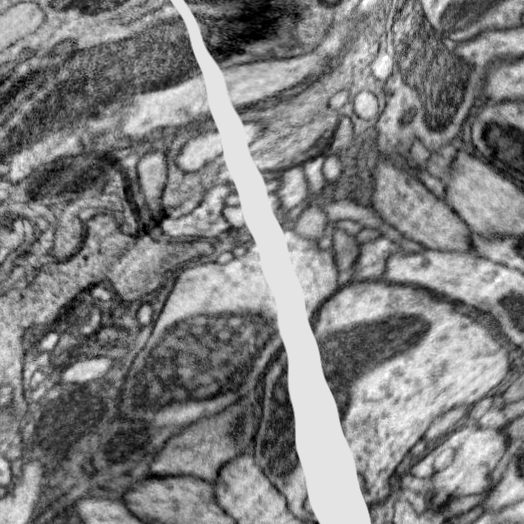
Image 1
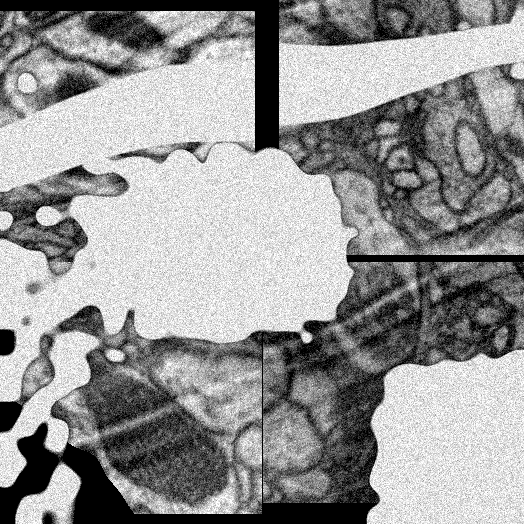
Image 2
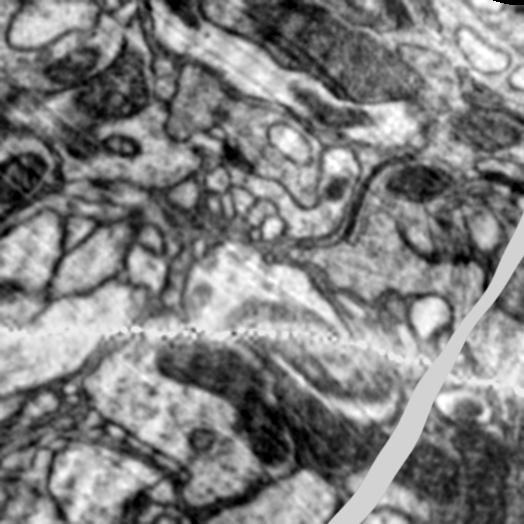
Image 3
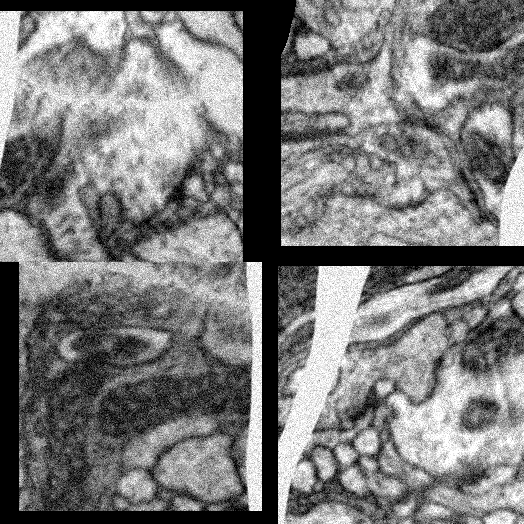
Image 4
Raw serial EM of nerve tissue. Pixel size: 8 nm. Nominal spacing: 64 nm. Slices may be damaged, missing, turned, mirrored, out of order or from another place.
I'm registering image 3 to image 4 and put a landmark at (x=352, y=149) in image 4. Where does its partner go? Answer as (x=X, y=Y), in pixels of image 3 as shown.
(x=467, y=198)

